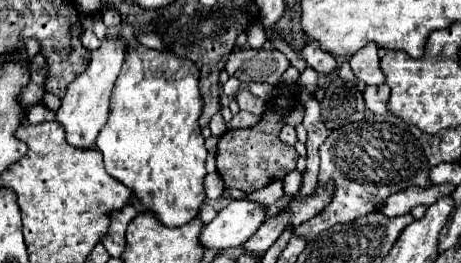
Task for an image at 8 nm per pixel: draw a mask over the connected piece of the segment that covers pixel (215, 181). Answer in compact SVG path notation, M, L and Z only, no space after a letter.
M207 173L203 187L205 187L205 195L207 195L209 199L221 197L221 193L223 193L223 189L225 189L225 187L223 187L223 179L221 179L217 173Z

